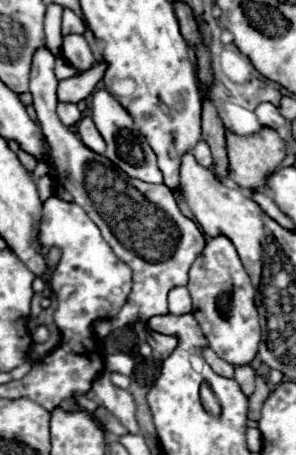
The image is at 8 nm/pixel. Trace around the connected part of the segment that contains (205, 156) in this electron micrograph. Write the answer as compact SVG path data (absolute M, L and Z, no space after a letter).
M205 140L197 142L197 146L193 148L191 154L195 156L195 160L197 160L201 166L207 166L207 168L209 168L209 166L213 164L213 156L211 156L211 150L209 150L209 146L207 146Z

